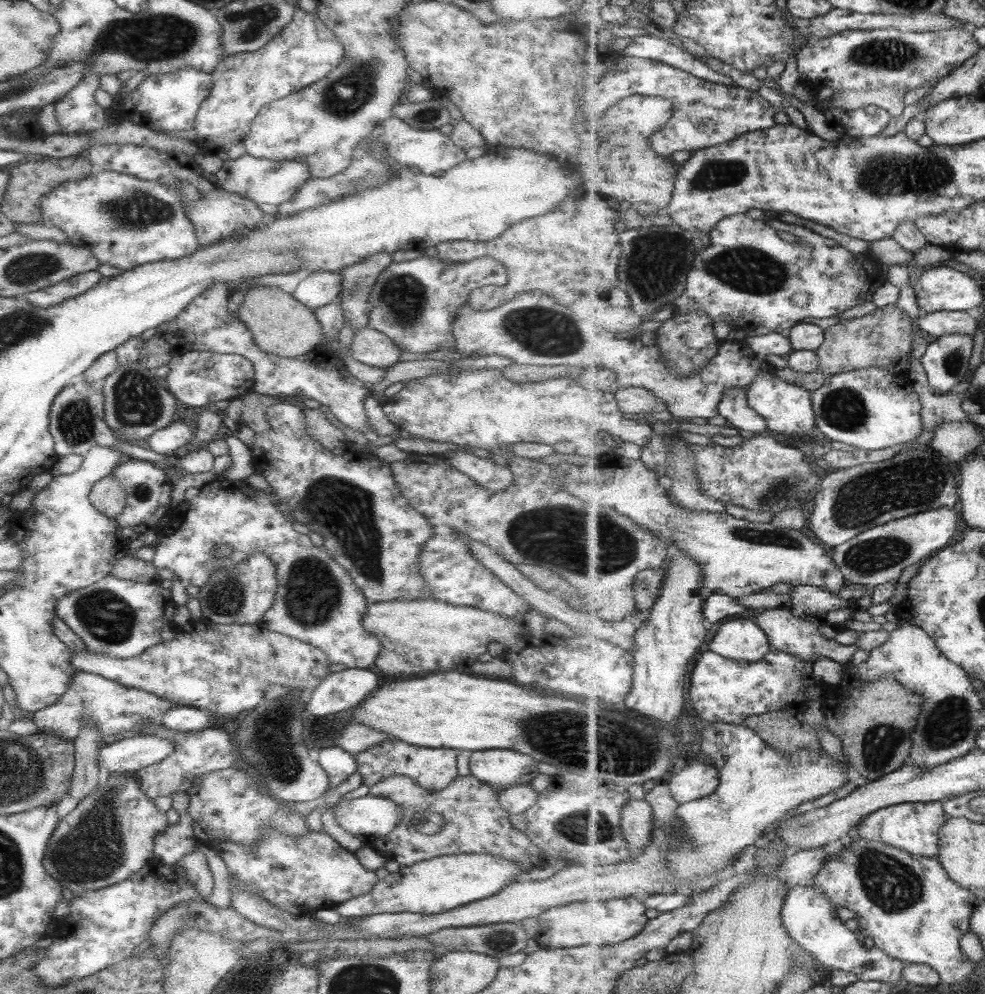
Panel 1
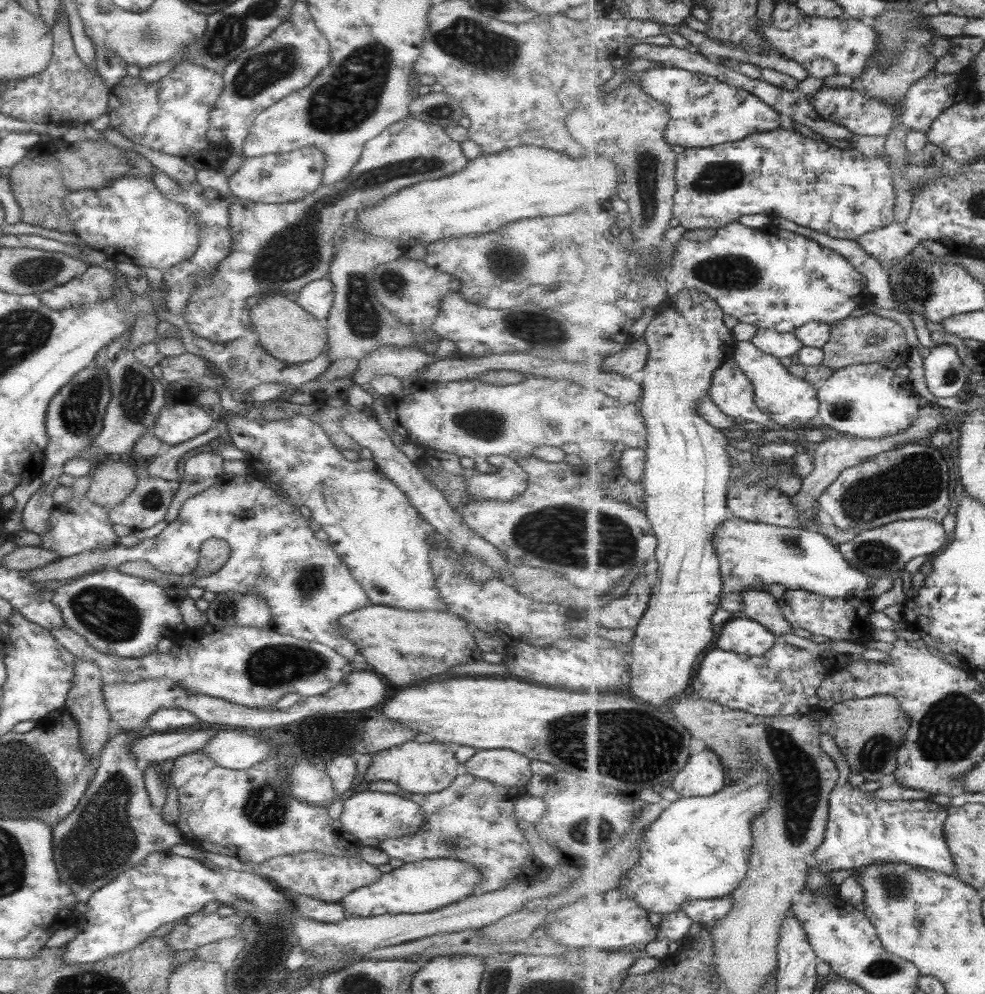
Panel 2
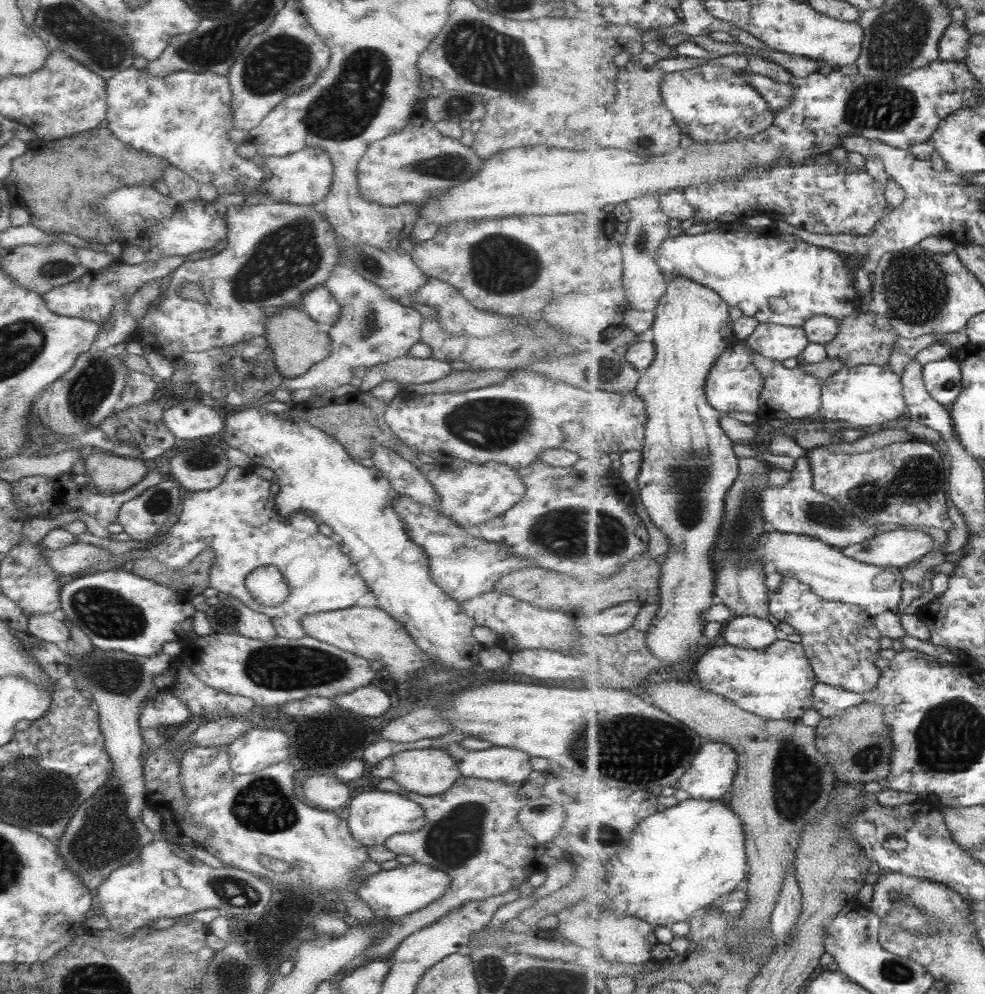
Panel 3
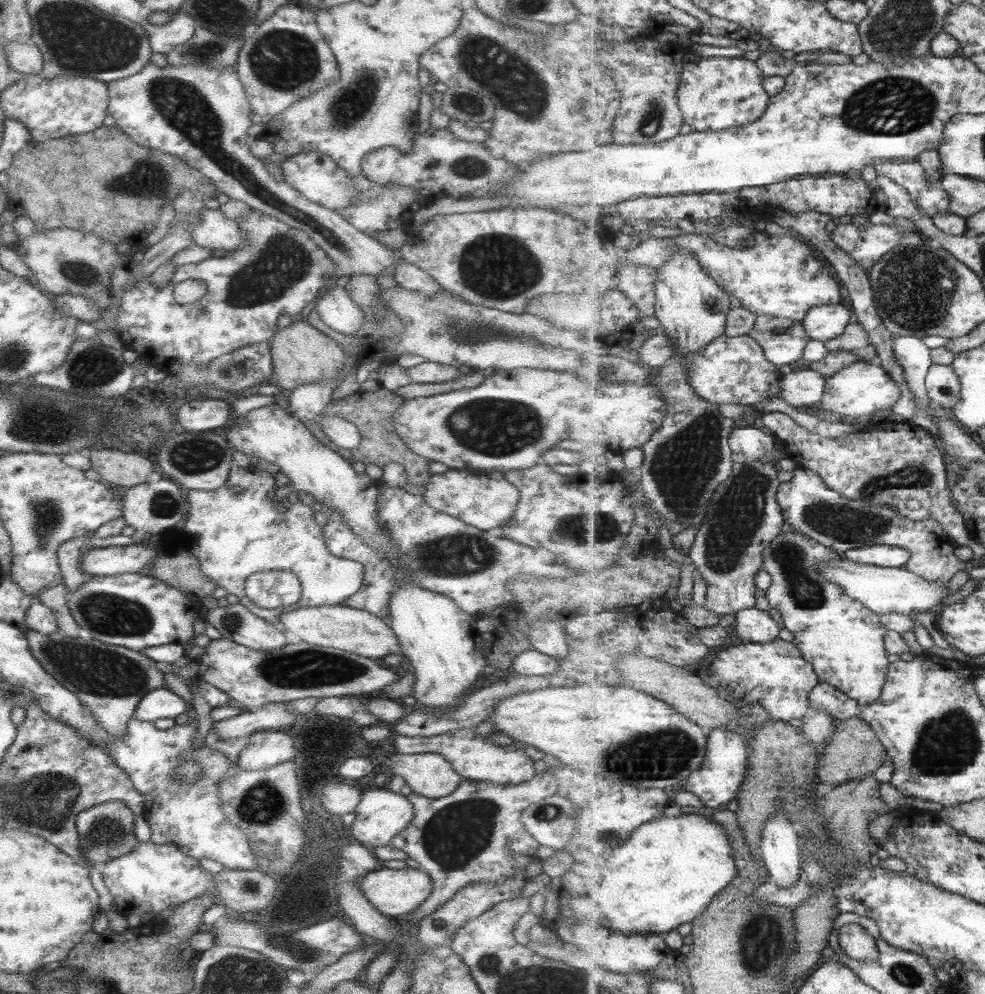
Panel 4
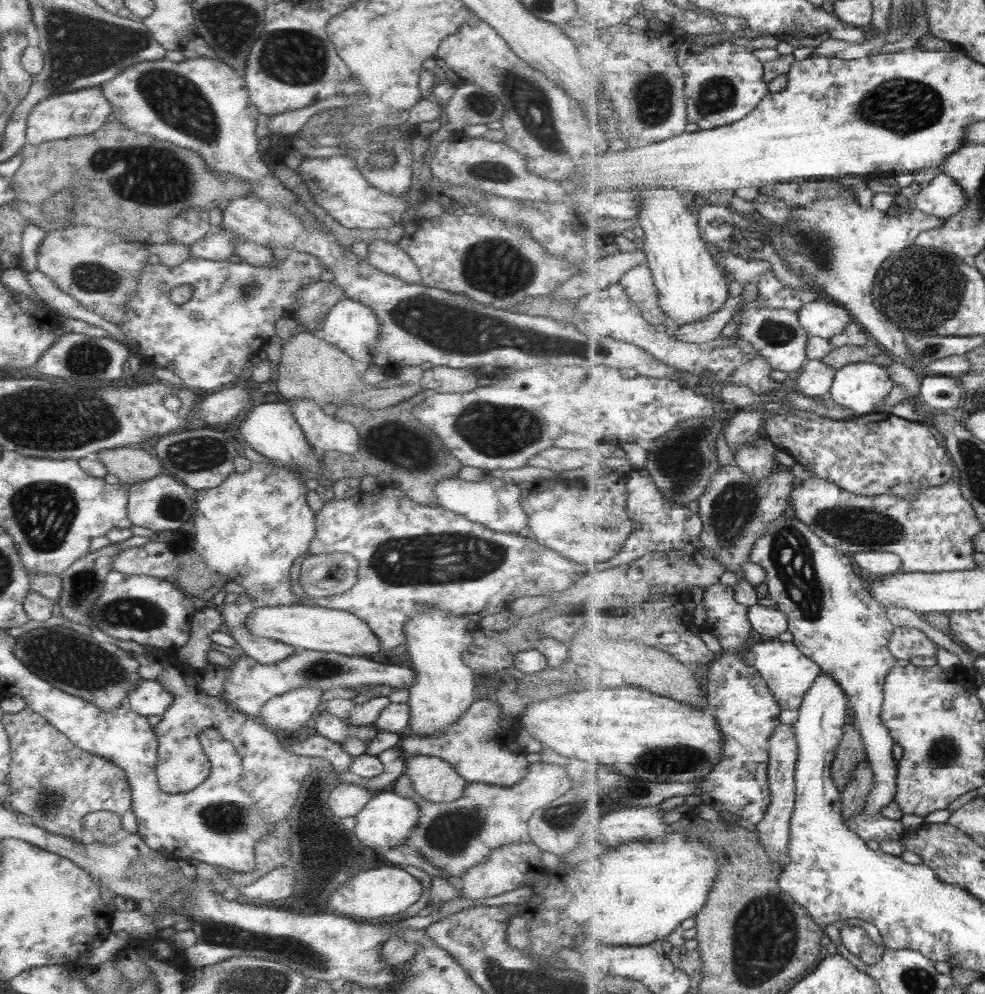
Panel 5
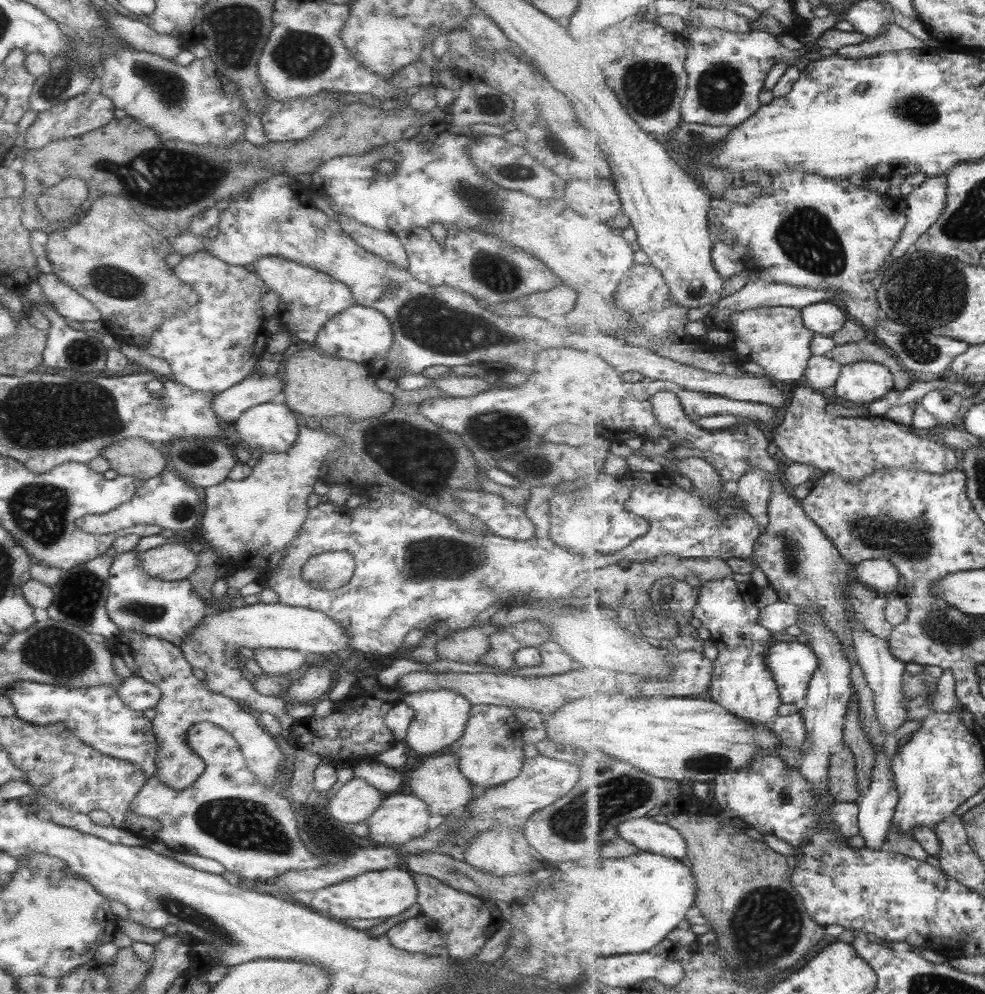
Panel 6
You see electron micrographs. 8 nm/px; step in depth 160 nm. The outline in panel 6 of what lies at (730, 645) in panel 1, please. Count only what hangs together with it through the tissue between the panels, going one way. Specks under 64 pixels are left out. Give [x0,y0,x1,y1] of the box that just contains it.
[759,600,800,636]

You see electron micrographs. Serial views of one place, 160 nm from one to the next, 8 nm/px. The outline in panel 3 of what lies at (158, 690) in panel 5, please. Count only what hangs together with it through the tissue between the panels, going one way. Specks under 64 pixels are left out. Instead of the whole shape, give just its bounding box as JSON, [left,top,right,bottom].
[138,692,191,733]

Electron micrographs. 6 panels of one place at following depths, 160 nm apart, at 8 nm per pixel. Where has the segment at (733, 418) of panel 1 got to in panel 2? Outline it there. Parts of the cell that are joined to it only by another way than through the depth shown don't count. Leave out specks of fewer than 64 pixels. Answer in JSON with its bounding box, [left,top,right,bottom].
[710,358,773,432]

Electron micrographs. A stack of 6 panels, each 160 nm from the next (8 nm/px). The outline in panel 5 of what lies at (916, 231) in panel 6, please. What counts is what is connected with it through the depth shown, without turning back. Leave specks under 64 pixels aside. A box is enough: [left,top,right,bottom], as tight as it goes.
[912,172,968,219]

